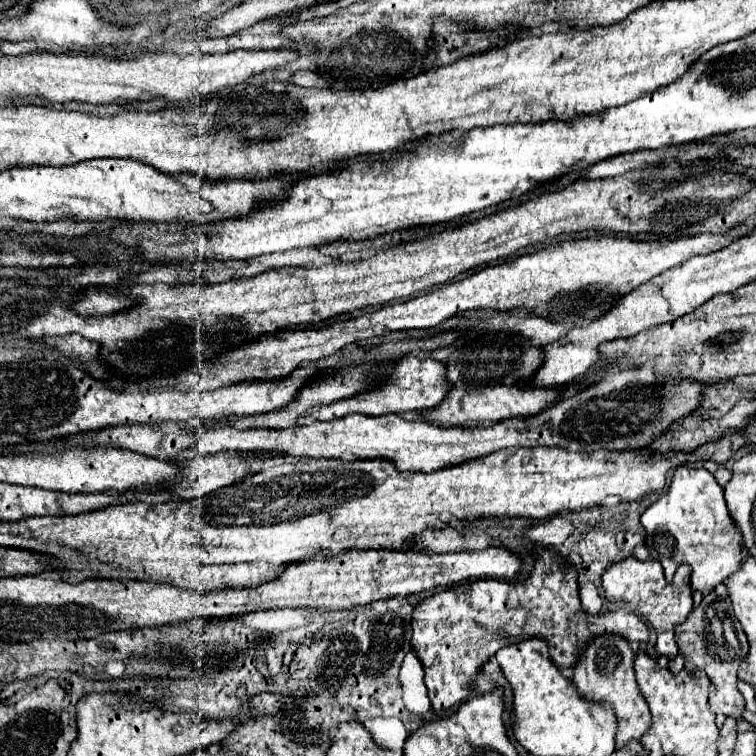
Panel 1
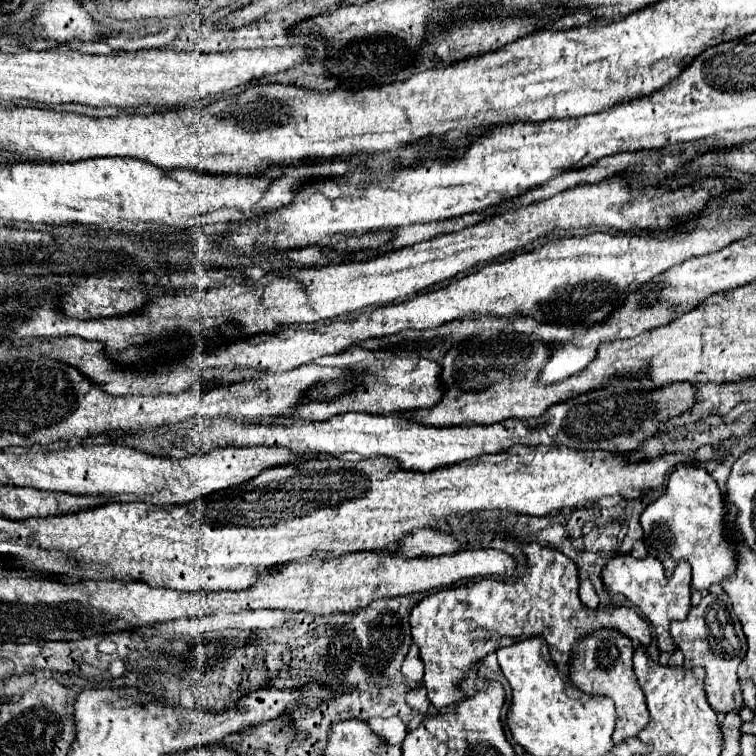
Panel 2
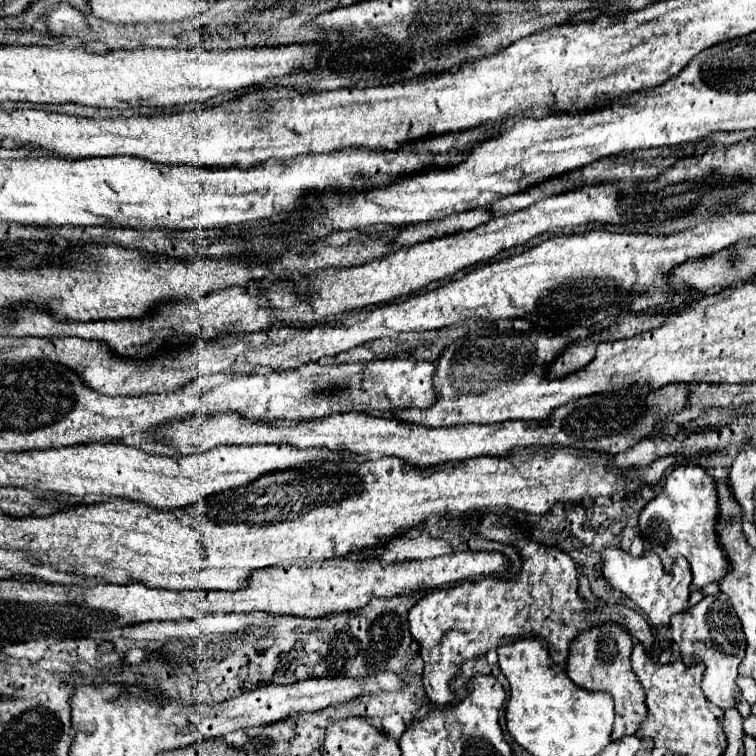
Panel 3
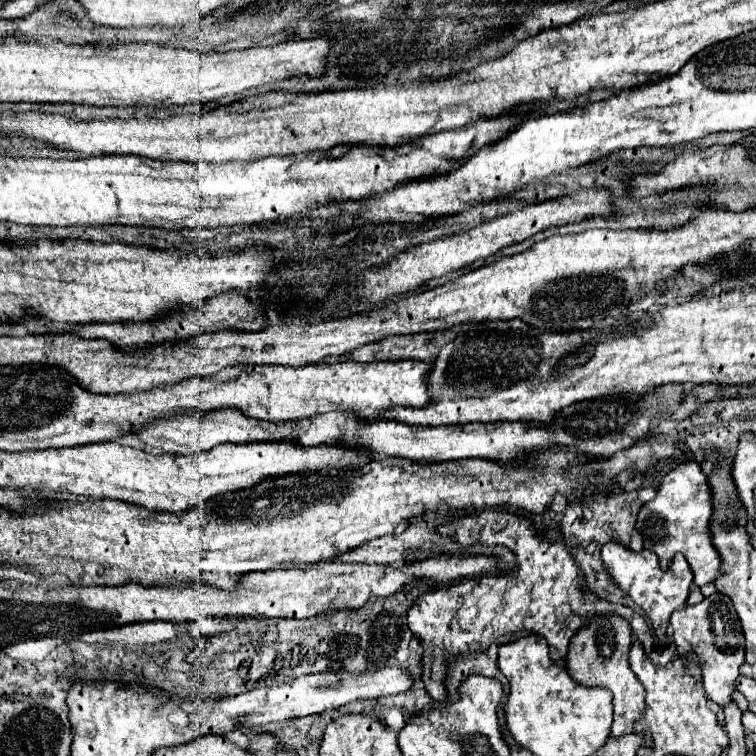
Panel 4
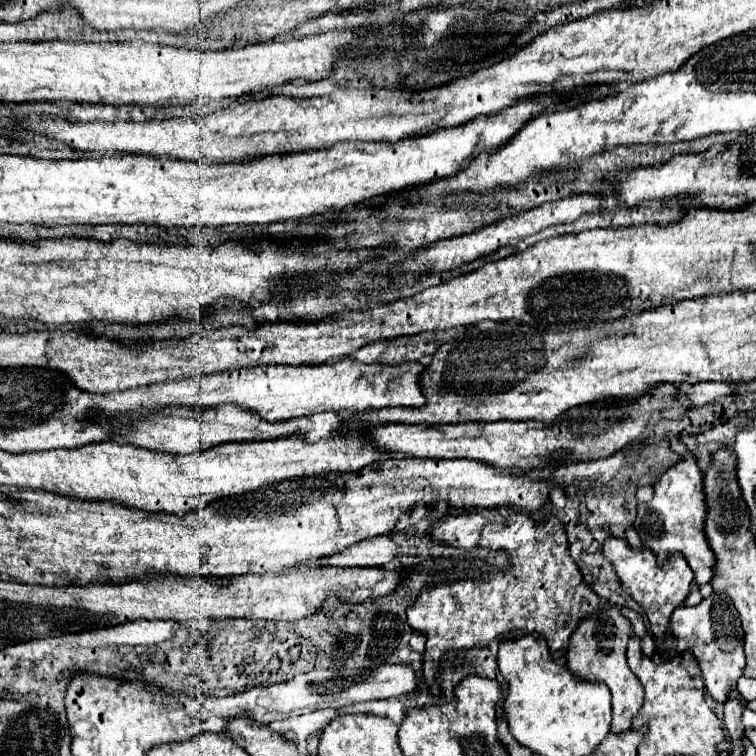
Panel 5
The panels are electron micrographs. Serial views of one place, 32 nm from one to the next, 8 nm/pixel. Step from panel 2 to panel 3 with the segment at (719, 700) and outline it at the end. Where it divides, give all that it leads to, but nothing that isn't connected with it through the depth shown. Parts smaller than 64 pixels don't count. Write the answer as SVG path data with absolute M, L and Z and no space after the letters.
M724 594L706 596L696 606L690 606L686 612L676 614L670 620L670 638L672 642L678 644L684 664L692 664L692 662L704 664L706 670L704 670L702 690L706 698L722 710L730 706L738 706L736 694L740 694L740 690L736 686L736 678L738 678L738 666L744 660L746 640L740 620L734 614L728 596Z

